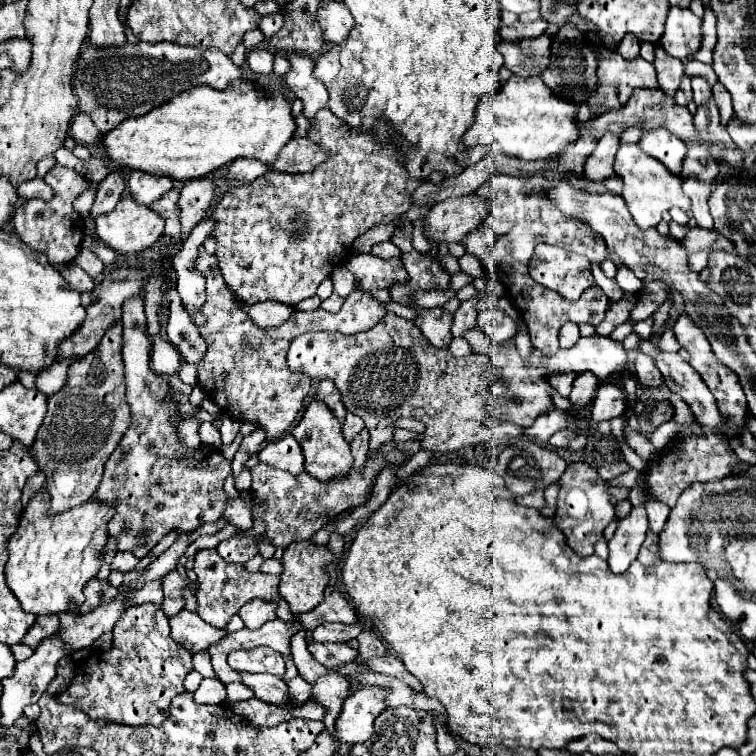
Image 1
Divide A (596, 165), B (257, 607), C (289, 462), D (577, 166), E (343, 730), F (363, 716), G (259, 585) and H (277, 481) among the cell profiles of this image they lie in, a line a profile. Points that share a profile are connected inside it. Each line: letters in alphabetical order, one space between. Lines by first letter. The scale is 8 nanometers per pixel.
A
B
C
D
E F
G
H

